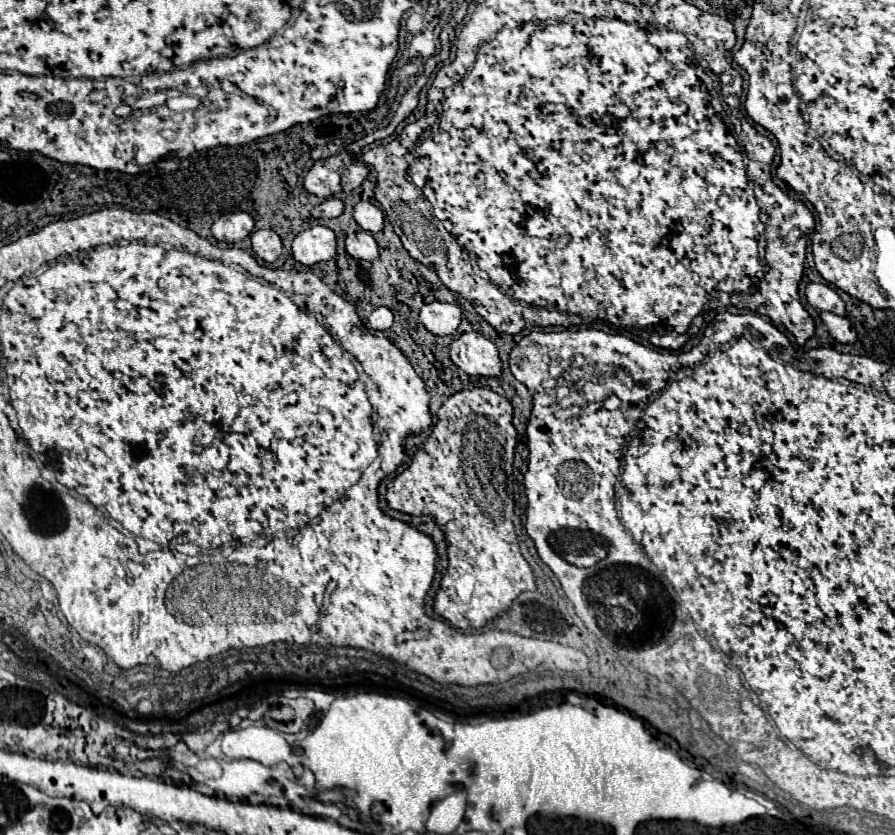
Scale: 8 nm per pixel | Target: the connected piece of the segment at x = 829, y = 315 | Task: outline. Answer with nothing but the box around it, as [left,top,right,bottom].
[821,312,857,342]

